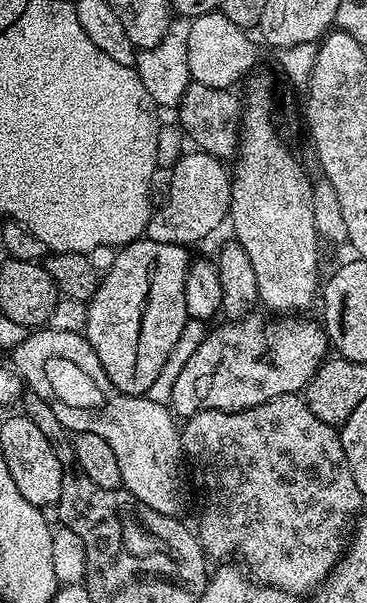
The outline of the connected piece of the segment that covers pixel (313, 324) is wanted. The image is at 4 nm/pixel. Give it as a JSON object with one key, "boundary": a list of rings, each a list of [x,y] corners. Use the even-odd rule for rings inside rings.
{"boundary":[[[252,310],[239,320],[227,320],[223,322],[220,328],[213,329],[195,349],[193,349],[194,347],[190,349],[185,366],[181,366],[181,374],[177,374],[177,382],[173,382],[173,386],[169,390],[169,396],[171,396],[171,400],[169,399],[169,407],[172,413],[174,413],[176,417],[186,418],[198,412],[204,412],[205,410],[240,412],[243,408],[252,408],[261,402],[269,402],[278,396],[290,396],[292,394],[302,393],[304,389],[306,389],[308,382],[315,377],[315,372],[319,369],[319,365],[322,364],[324,360],[328,359],[329,356],[329,341],[327,339],[327,333],[323,330],[322,323],[320,323],[318,319],[303,319],[307,318],[276,318],[266,311]]]}

